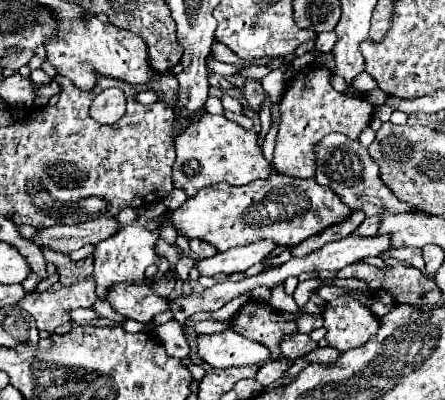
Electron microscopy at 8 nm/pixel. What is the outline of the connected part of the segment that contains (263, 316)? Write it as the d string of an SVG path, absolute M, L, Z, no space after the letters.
M248 300L236 314L228 318L234 332L260 342L270 350L270 358L280 358L280 342L284 336L296 334L298 324L284 320L270 304L260 300Z

